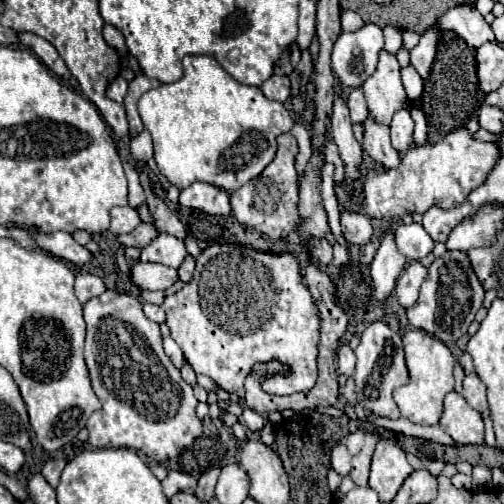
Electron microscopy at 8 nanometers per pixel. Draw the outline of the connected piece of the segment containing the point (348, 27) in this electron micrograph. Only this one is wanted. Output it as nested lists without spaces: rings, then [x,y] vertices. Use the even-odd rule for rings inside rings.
[[[343,11],[341,13],[343,31],[355,31],[355,29],[361,29],[363,25],[365,25],[365,21],[355,11]]]

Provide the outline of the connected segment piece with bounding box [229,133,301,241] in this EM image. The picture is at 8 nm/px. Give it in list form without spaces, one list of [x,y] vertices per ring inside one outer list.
[[[281,133],[277,137],[277,157],[267,165],[267,169],[245,183],[241,189],[233,191],[229,195],[231,207],[233,207],[233,217],[247,227],[257,229],[259,233],[267,235],[269,239],[285,239],[291,231],[297,231],[299,227],[299,173],[295,169],[295,155],[299,153],[297,141],[291,133]]]

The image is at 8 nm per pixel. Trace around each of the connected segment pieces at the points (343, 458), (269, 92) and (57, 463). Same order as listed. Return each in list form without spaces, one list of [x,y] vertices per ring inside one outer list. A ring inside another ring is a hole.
[[[343,441],[333,447],[333,453],[331,453],[331,467],[333,467],[341,477],[349,475],[349,471],[351,471],[351,457],[349,457],[347,447],[345,447]]]
[[[273,75],[269,77],[263,85],[261,85],[261,91],[267,99],[273,99],[273,101],[279,101],[279,103],[285,103],[291,95],[291,87],[289,87],[289,77],[285,75]]]
[[[51,459],[51,461],[47,461],[45,465],[43,465],[43,477],[47,479],[47,483],[51,485],[51,487],[57,487],[59,485],[59,477],[61,477],[61,471],[63,471],[63,467],[67,465],[67,459]]]

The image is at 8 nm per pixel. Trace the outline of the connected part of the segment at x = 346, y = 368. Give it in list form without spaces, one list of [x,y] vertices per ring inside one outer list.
[[[341,343],[341,347],[337,349],[337,365],[339,365],[339,373],[343,373],[345,377],[353,375],[353,369],[355,369],[355,353],[351,351],[349,343]]]

